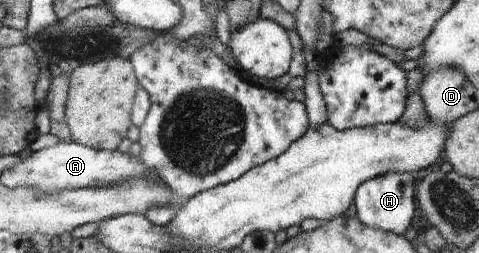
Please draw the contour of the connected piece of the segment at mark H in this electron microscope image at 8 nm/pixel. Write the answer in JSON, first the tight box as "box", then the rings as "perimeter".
{"box":[354,172,415,236],"perimeter":[[[389,172],[368,179],[360,183],[354,195],[356,216],[364,226],[403,236],[415,215],[414,189],[413,176],[409,172]]]}

